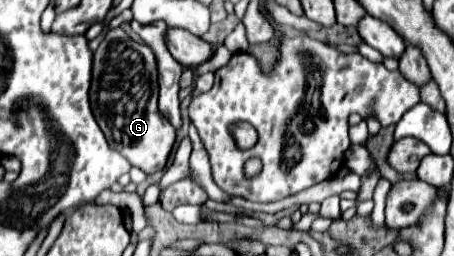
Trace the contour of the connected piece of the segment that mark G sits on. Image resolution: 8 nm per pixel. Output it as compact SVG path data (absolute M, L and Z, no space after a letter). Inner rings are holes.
M121 27L109 29L95 51L91 109L111 149L121 153L133 167L155 173L165 169L175 143L175 129L157 109L157 59L147 45L135 43Z

